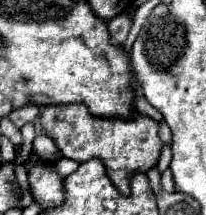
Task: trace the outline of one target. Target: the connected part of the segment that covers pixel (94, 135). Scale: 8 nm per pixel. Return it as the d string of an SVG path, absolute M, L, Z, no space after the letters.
M81 103L71 105L45 105L39 115L41 127L55 141L63 157L69 157L77 163L87 159L101 159L109 179L119 189L119 193L129 195L129 181L135 173L145 173L153 165L157 165L159 151L163 141L157 133L157 121L147 115L133 115L131 119L103 119L93 117L89 109Z

